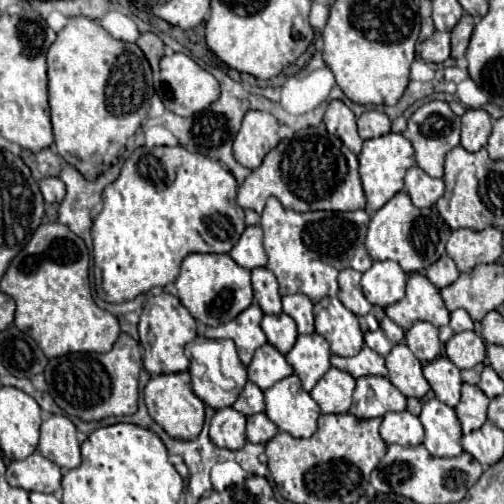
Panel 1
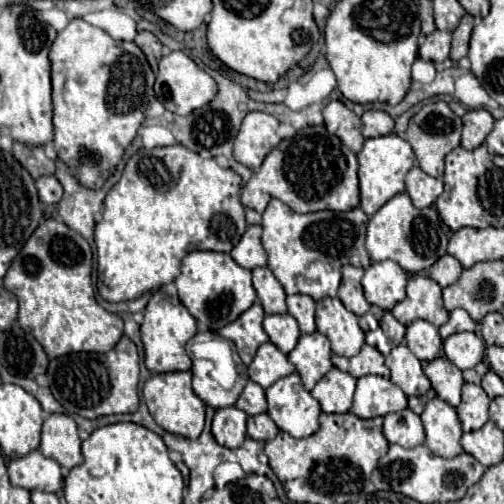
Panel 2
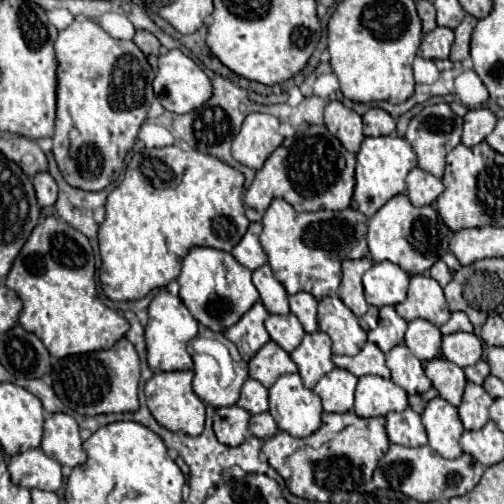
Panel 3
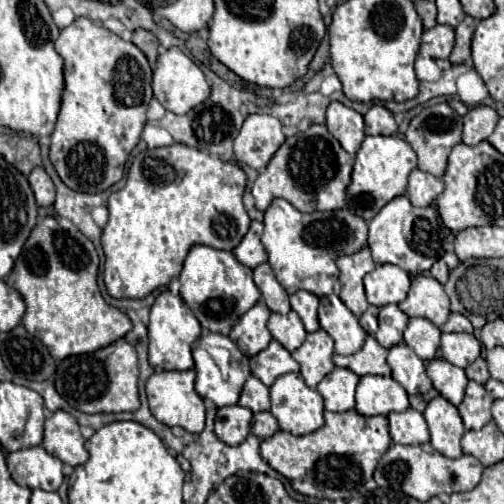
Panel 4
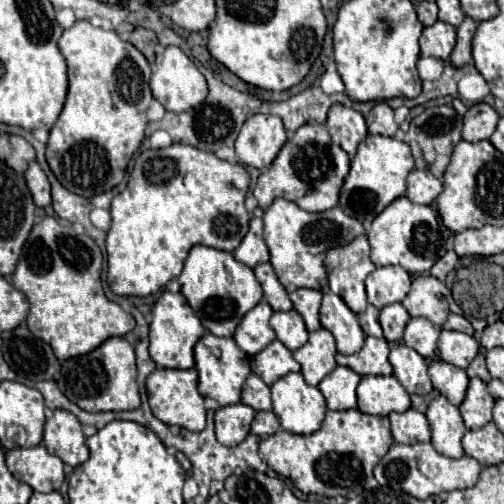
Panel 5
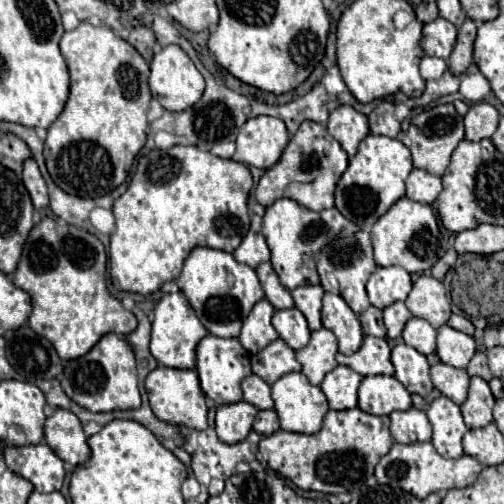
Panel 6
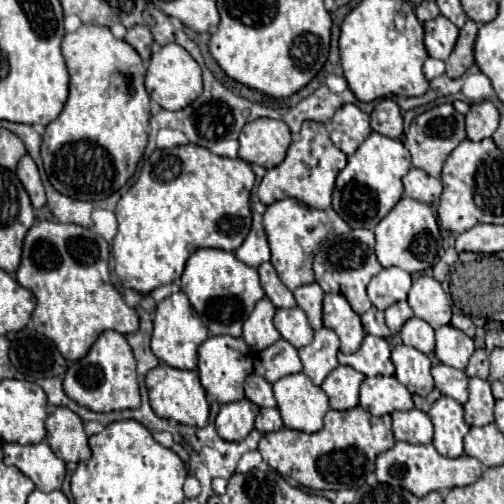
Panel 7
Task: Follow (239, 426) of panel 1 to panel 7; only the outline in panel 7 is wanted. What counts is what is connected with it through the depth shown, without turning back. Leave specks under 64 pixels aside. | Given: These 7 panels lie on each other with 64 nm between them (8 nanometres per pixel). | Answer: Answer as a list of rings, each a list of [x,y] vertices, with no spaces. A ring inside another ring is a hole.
[[[238,400],[224,404],[216,416],[216,430],[224,440],[236,442],[248,436],[248,432],[254,428],[254,420],[258,416],[258,406],[250,400]]]

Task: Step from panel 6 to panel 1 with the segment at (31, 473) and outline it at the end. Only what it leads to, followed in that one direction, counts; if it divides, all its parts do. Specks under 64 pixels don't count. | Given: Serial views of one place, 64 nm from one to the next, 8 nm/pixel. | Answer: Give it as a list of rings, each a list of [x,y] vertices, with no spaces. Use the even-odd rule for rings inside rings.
[[[34,452],[24,460],[12,460],[6,478],[10,486],[24,488],[26,492],[56,492],[60,488],[62,474],[52,460]]]

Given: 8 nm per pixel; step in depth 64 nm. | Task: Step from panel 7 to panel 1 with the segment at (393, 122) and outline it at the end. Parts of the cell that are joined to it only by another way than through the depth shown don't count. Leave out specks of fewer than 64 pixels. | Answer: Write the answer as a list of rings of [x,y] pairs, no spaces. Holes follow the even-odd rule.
[[[368,110],[358,118],[358,132],[364,140],[388,134],[390,126],[392,126],[390,118],[384,116],[384,112],[378,112],[378,110]]]

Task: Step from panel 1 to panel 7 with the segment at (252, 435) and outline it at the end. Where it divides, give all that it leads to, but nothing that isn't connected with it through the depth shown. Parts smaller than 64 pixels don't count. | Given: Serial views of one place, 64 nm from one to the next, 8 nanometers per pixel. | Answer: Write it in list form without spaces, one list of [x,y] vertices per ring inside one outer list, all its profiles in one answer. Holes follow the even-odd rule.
[[[260,408],[260,414],[256,416],[256,430],[258,432],[276,432],[284,426],[280,410],[278,408]]]

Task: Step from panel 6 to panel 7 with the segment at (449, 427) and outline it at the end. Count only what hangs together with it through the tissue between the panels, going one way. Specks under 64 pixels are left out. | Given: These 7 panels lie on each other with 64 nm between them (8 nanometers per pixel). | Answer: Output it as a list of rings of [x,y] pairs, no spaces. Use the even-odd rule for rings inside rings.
[[[440,396],[430,412],[434,424],[434,448],[448,458],[458,458],[464,454],[464,436],[468,434],[470,426],[464,420],[464,408],[450,396]]]

